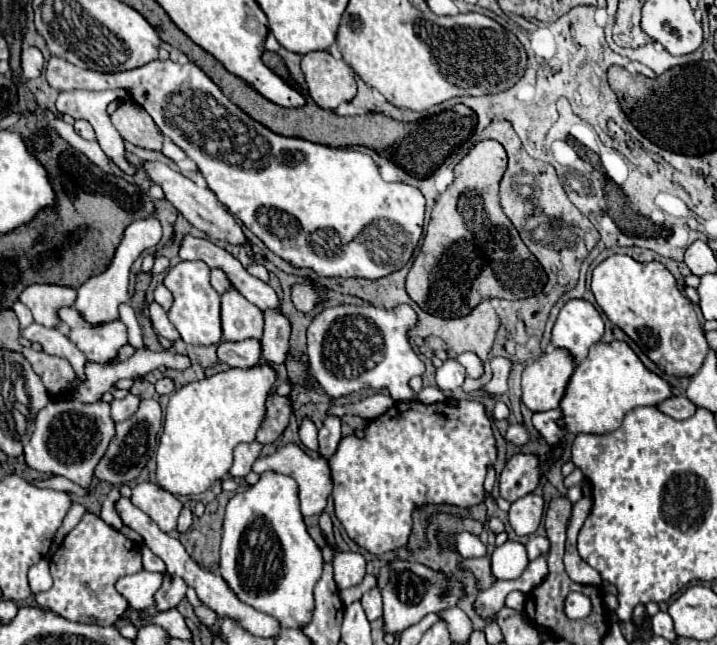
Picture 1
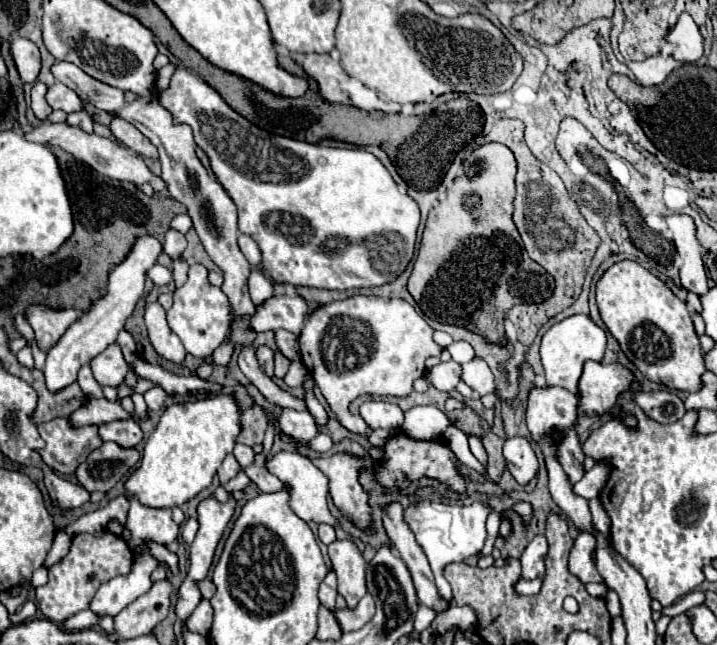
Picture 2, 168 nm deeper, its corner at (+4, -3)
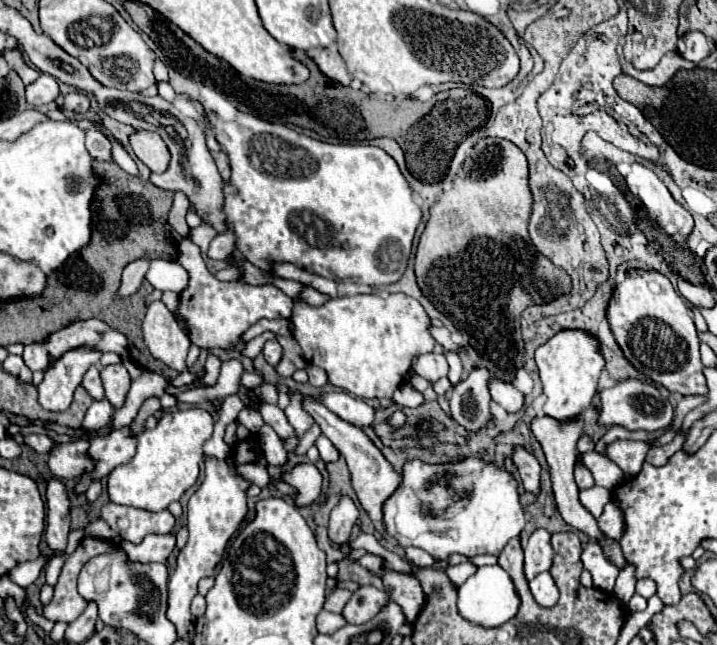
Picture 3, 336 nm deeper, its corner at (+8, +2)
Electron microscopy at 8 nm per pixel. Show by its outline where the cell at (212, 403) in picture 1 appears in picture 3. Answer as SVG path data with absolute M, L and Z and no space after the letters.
M184 409L184 411L172 411L164 413L162 419L154 429L144 429L138 437L136 455L130 463L116 467L108 475L108 495L112 503L120 505L132 505L146 511L162 511L172 501L178 501L188 487L192 487L200 475L200 461L204 459L204 441L212 437L214 431L214 417L206 409Z

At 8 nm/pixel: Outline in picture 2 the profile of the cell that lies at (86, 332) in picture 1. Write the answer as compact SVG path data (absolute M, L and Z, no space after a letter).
M112 344L110 348L106 348L106 352L102 352L102 356L96 356L90 362L90 366L92 366L94 378L100 386L118 388L128 374L128 364L126 364L118 344Z

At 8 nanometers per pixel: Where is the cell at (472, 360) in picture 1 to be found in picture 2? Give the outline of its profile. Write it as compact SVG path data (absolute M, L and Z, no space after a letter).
M474 358L468 364L462 364L462 380L476 392L476 396L486 396L496 392L494 374L488 364L480 358Z

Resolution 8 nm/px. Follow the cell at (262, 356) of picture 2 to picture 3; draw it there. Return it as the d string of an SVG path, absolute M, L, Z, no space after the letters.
M268 341L268 343L264 345L264 351L262 351L262 355L264 355L266 363L270 363L270 365L276 365L276 363L280 361L280 357L282 357L282 347L278 345L278 341Z

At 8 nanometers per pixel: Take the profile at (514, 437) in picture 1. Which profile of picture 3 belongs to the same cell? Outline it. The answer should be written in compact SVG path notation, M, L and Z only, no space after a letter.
M516 445L514 453L512 453L512 463L518 469L524 489L538 493L540 491L540 463L538 463L538 459L532 453L528 453L522 445Z

